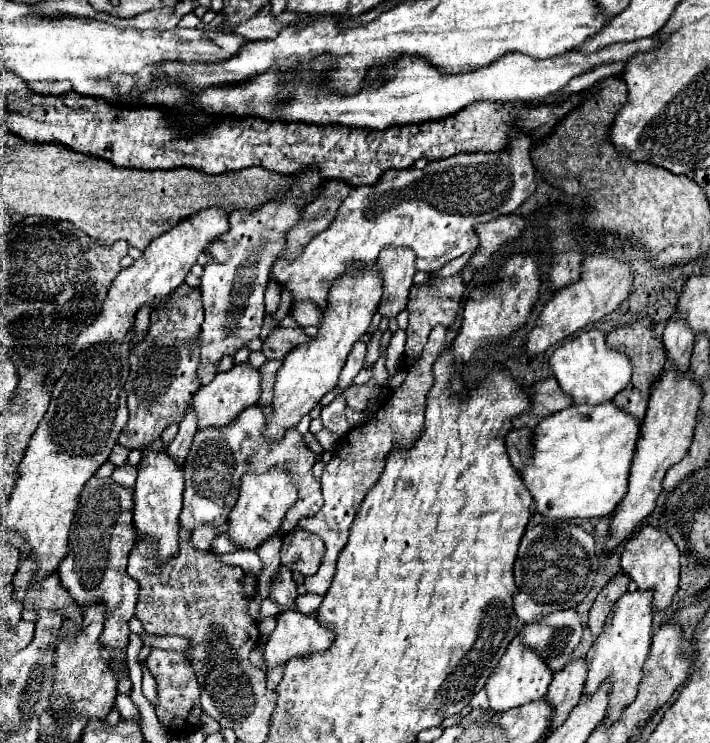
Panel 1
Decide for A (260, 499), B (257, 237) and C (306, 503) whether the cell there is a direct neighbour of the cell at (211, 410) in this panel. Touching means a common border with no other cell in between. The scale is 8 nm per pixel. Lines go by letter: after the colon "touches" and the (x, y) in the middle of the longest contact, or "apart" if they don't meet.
A: apart
B: touches (211, 380)
C: touches (228, 423)

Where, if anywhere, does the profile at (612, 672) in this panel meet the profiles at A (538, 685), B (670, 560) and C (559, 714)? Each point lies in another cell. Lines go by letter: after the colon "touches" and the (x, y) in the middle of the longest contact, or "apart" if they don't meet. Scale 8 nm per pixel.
A: apart
B: touches (651, 597)
C: touches (586, 676)

